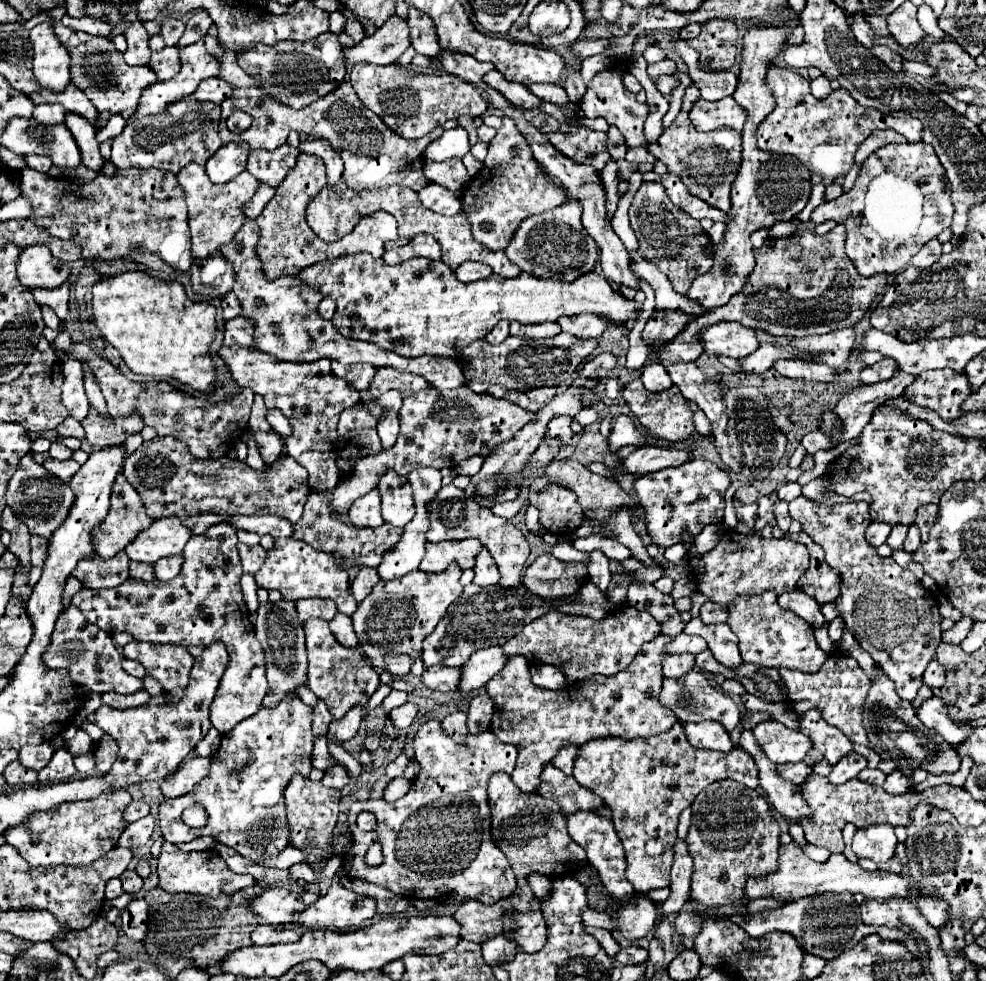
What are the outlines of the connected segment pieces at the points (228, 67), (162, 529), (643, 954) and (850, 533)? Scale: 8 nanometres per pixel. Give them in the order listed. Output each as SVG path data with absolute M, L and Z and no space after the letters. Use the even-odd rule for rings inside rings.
M206 34L202 38L202 42L204 42L206 50L220 64L218 78L224 78L234 88L232 96L228 96L222 102L222 120L220 120L222 142L242 140L242 142L248 142L252 150L258 150L258 148L274 150L286 142L290 130L296 130L300 134L308 134L308 136L326 140L342 156L342 160L344 160L342 180L354 192L364 192L364 190L372 190L372 188L386 188L390 184L400 184L400 186L408 186L412 190L420 190L428 184L424 174L422 174L422 152L424 152L428 142L442 136L442 132L444 132L442 128L432 130L428 136L424 136L420 140L400 138L372 110L368 110L358 100L358 96L352 90L348 80L342 80L334 92L326 94L318 102L314 102L302 110L292 110L292 108L282 106L270 98L264 98L264 94L260 94L260 88L256 86L256 80L248 78L248 74L244 74L244 70L240 70L240 66L236 64L236 54L232 50L222 48L222 44L218 42L216 36ZM236 110L242 110L242 112L252 116L252 124L244 132L230 132L226 126L228 114L232 114Z
M158 518L148 530L144 530L144 534L140 534L140 538L136 538L136 542L130 542L124 552L130 560L154 564L160 558L182 554L190 536L190 530L180 522L180 518Z
M628 946L628 948L622 948L614 960L618 960L620 964L640 964L640 962L646 962L648 960L648 950L640 948L640 946Z
M798 496L790 502L790 516L802 522L802 530L824 548L826 562L840 572L842 586L836 608L860 646L892 678L902 700L914 700L922 684L922 674L934 658L940 644L940 612L936 596L926 590L910 570L900 568L892 556L882 558L864 540L870 514L868 502L850 500L842 504L818 504L812 498Z

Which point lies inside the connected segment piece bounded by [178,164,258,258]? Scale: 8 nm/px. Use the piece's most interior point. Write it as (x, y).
(215, 214)

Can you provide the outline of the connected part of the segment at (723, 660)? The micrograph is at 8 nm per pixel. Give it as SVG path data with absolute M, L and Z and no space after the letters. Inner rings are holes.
M692 618L686 624L684 632L686 634L698 634L698 636L702 636L708 642L710 652L714 654L714 658L720 664L724 664L728 668L742 664L742 658L740 658L740 652L738 652L738 638L736 638L736 634L732 632L732 628L726 622L704 626L702 620Z

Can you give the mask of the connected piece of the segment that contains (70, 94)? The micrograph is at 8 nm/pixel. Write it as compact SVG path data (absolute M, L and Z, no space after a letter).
M68 84L68 88L66 88L64 92L52 94L52 96L50 96L48 90L46 90L46 94L38 94L38 92L40 92L40 90L34 90L34 94L38 96L38 102L36 102L36 104L58 102L58 104L62 104L66 110L70 110L70 112L74 112L74 114L82 114L90 124L98 126L98 124L96 124L96 122L100 122L98 110L92 106L92 102L88 102L88 100L80 94L80 90L76 90L76 86Z

